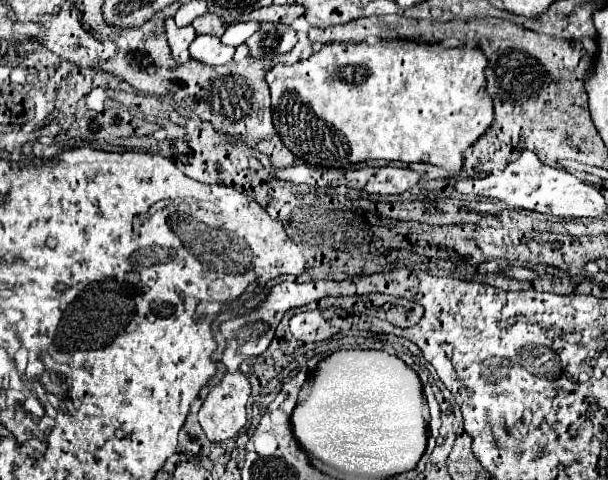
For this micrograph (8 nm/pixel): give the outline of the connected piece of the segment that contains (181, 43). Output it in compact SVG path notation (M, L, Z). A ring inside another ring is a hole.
M166 19L164 21L166 25L166 37L168 37L168 43L170 43L170 49L172 49L172 55L178 63L186 63L190 57L188 57L188 47L190 43L196 39L196 31L192 25L186 25L186 27L178 27L174 23L174 19Z

